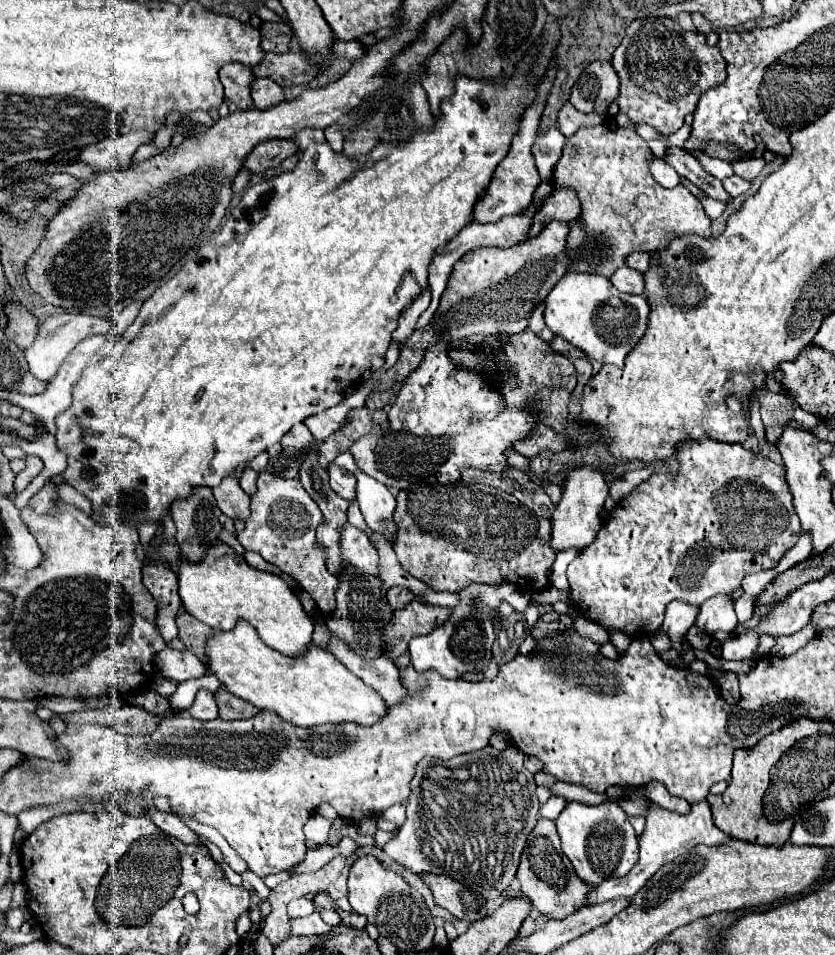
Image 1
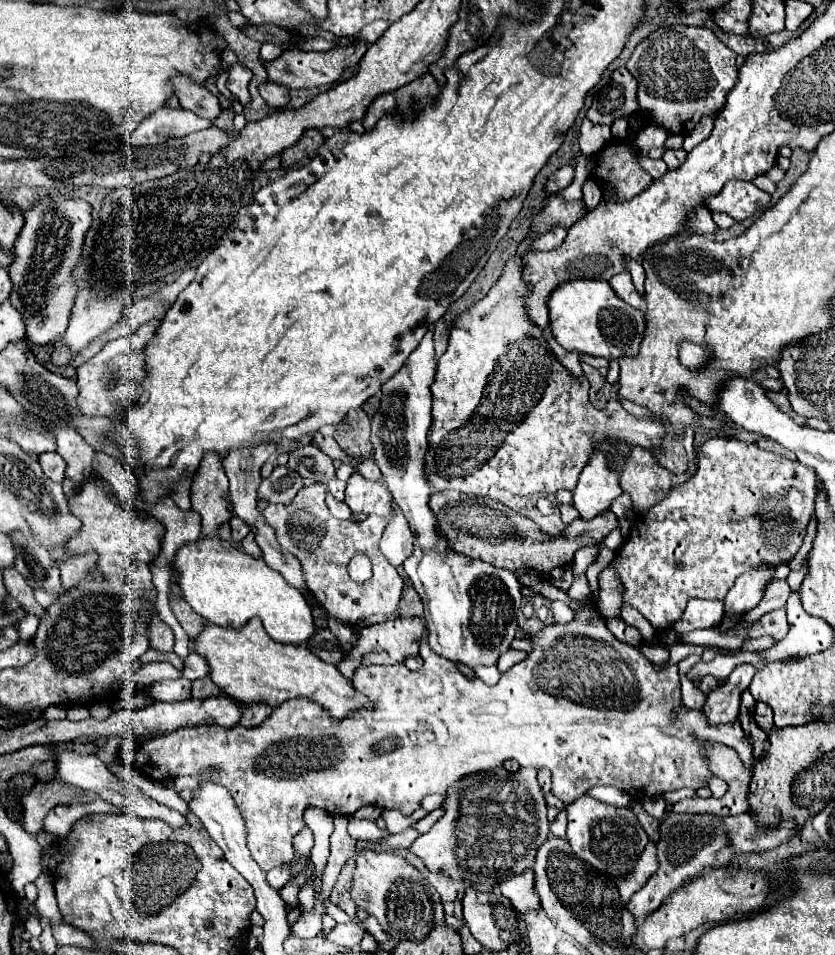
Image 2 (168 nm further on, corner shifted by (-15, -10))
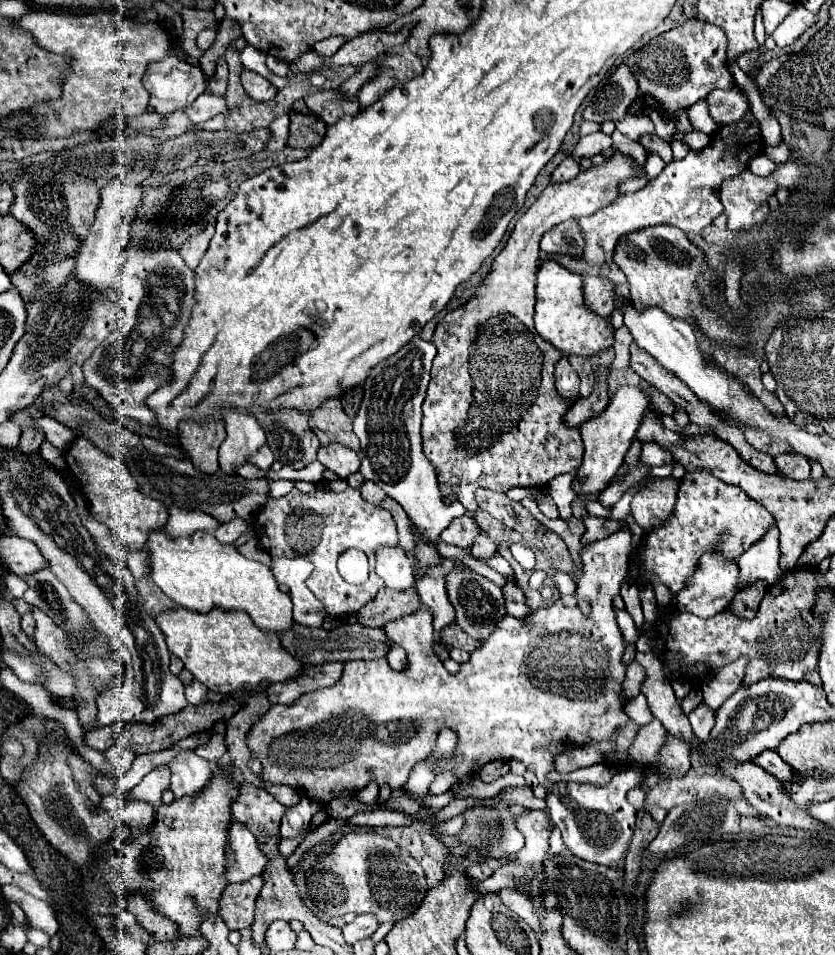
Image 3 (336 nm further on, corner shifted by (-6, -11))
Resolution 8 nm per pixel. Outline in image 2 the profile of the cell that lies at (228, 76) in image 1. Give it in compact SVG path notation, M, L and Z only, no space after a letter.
M231 65L229 67L229 81L227 81L227 89L231 91L231 93L237 93L237 97L239 97L239 101L243 103L243 105L247 105L247 103L251 103L251 95L249 95L249 83L251 83L251 79L253 79L253 73L247 69L247 67L243 67L243 65Z

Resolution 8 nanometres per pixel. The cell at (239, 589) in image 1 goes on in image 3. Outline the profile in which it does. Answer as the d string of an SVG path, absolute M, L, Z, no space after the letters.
M158 528L150 532L148 542L148 566L152 582L178 606L194 612L210 612L212 608L222 610L244 610L258 628L284 632L292 620L292 600L280 592L272 570L256 560L244 558L232 544L220 544L212 532L196 530L184 538L168 538Z

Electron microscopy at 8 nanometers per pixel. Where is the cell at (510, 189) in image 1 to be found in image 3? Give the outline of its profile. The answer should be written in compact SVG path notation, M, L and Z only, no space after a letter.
M568 156L568 158L564 158L564 160L560 162L560 166L554 170L552 182L566 182L566 180L576 178L578 174L580 174L580 164L578 164L572 156Z

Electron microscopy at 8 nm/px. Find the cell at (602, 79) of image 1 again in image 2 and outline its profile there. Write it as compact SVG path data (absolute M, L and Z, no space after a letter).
M619 67L611 73L609 83L595 93L587 119L611 125L619 117L627 119L633 111L637 111L637 81L625 67Z

